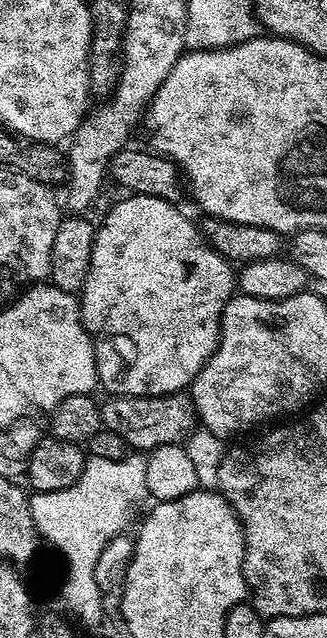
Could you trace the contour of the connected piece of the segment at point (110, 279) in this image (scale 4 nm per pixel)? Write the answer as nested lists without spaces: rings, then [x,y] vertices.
[[[131,194],[123,196],[119,203],[98,223],[93,244],[93,256],[89,264],[87,279],[81,291],[81,313],[83,326],[91,335],[91,343],[95,345],[95,367],[99,373],[98,385],[104,386],[111,396],[121,398],[156,398],[162,394],[178,394],[186,391],[201,368],[213,356],[219,347],[219,328],[223,325],[223,309],[237,290],[237,274],[232,263],[221,255],[203,239],[200,227],[195,226],[182,214],[178,205],[166,202],[153,196]]]

